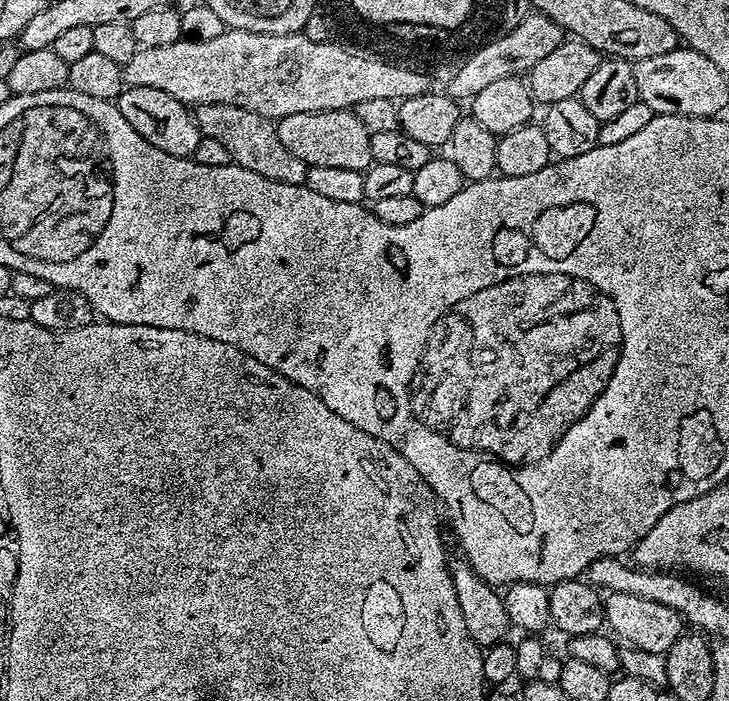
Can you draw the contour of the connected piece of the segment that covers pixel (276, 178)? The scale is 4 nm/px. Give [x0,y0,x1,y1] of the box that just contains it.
[194,104,309,183]

